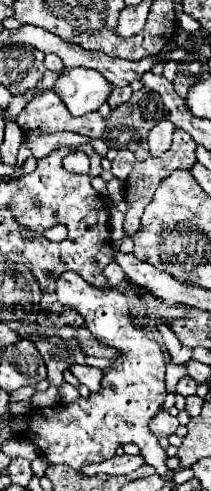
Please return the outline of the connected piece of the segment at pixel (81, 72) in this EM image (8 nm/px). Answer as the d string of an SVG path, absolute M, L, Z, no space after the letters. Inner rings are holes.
M71 68L53 86L73 116L99 110L107 102L113 84L93 68Z

